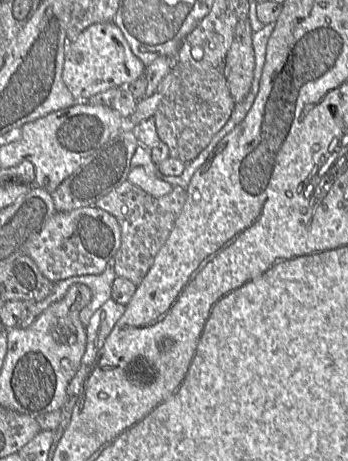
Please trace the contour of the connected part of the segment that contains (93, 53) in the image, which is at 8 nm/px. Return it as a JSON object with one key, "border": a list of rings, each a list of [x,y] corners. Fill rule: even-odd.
{"border":[[[112,21],[94,23],[79,36],[65,42],[65,62],[62,79],[77,101],[86,102],[90,97],[111,87],[127,87],[144,75],[146,66],[132,52],[120,28]]]}

